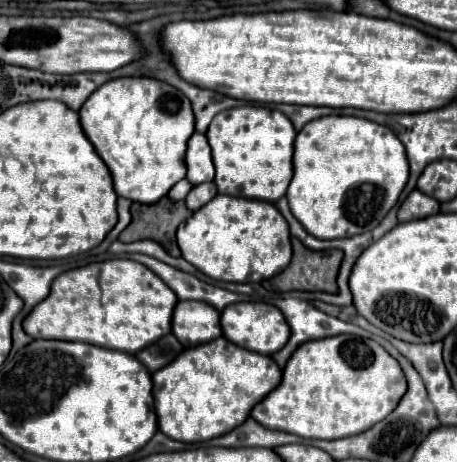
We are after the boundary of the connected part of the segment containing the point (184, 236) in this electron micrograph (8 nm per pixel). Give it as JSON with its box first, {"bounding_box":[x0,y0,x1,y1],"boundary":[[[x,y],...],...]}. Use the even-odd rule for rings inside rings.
{"bounding_box":[177,195,291,283],"boundary":[[[217,195],[177,229],[185,261],[215,281],[255,283],[281,273],[291,261],[289,225],[273,203]]]}

